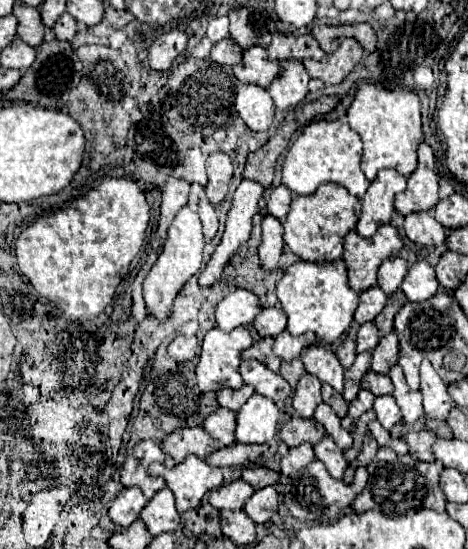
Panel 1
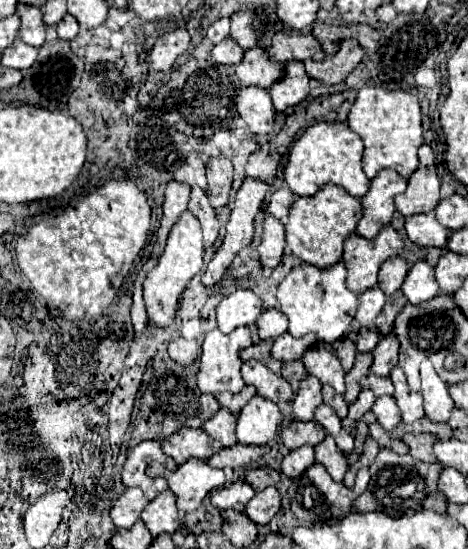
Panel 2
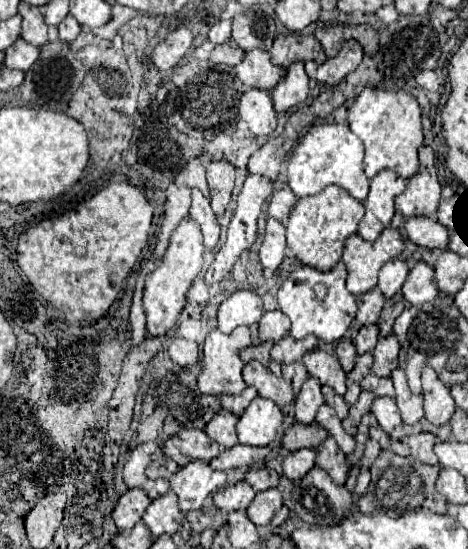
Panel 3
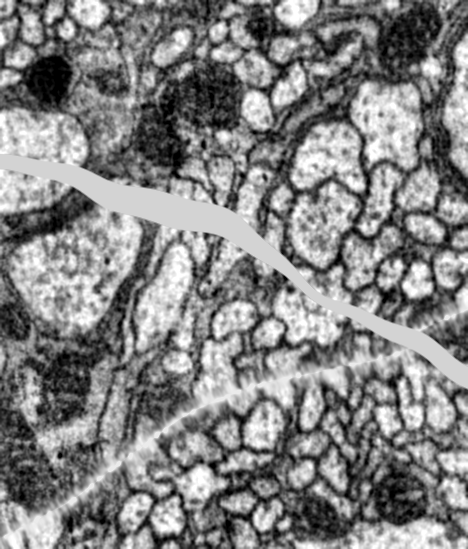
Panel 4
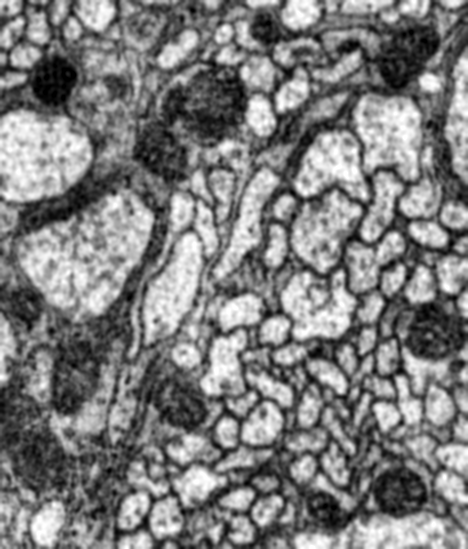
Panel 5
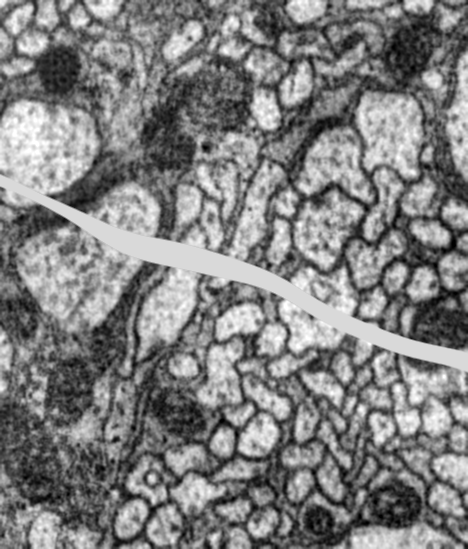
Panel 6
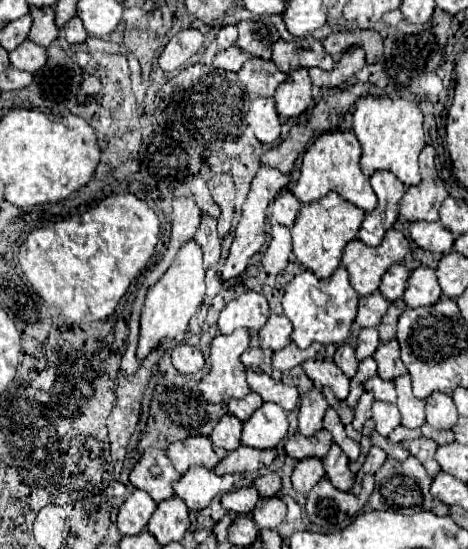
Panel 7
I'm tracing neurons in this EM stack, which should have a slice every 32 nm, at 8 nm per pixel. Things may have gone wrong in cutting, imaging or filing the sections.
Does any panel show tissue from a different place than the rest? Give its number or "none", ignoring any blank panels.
none

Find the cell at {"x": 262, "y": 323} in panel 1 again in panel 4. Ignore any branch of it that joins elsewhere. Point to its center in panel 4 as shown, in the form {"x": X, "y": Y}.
{"x": 270, "y": 333}

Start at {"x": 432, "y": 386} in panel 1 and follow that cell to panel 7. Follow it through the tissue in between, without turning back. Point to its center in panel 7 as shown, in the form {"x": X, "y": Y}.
{"x": 442, "y": 415}

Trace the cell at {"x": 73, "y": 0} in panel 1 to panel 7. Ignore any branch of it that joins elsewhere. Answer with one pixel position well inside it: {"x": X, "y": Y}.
{"x": 102, "y": 15}

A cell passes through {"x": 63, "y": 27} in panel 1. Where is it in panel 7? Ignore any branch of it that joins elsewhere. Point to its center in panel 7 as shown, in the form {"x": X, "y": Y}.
{"x": 75, "y": 32}

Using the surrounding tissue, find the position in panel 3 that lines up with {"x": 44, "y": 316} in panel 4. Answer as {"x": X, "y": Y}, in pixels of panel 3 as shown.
{"x": 54, "y": 301}

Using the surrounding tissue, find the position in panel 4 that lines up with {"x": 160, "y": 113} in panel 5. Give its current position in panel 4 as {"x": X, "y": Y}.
{"x": 158, "y": 108}

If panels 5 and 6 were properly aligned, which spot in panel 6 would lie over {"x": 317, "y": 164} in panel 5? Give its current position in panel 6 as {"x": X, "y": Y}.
{"x": 319, "y": 160}

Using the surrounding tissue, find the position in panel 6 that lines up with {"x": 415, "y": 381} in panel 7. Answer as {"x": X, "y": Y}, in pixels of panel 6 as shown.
{"x": 411, "y": 390}

